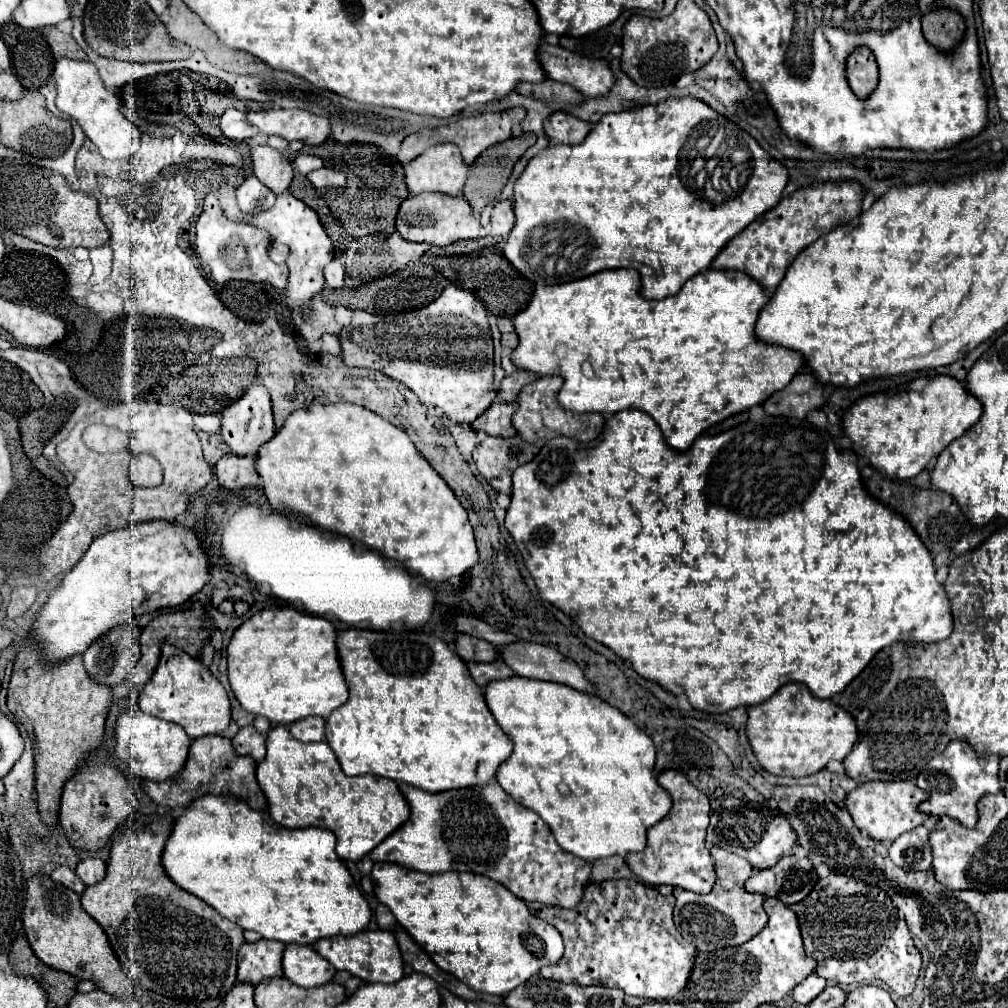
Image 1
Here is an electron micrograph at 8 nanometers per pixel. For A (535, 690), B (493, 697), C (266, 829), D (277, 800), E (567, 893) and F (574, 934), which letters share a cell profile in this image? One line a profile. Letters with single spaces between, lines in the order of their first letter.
A B
C
D
E
F

